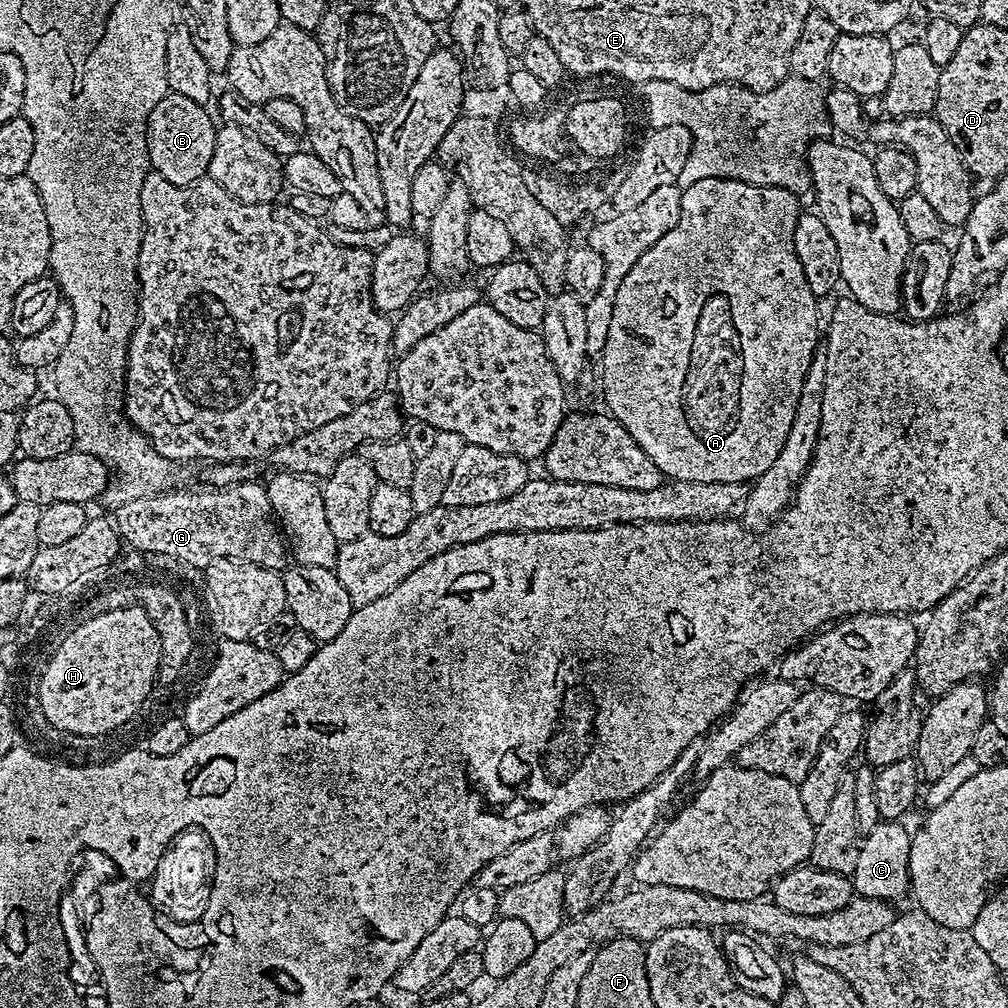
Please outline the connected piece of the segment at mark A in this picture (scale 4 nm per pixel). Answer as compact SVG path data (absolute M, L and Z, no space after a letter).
M703 180L700 184L695 184L693 188L683 189L681 198L681 218L672 232L668 232L664 237L659 238L652 246L647 247L642 254L631 264L630 270L617 279L617 289L614 290L614 302L611 308L610 330L607 331L606 342L603 343L602 350L598 357L600 365L596 368L596 376L600 379L600 392L604 395L604 408L609 420L619 432L628 437L628 441L636 447L638 455L644 459L648 465L648 471L652 473L657 481L663 483L684 484L686 486L751 486L758 482L758 478L765 474L770 466L774 466L778 454L783 450L786 438L789 437L790 426L793 425L794 414L799 402L799 392L802 390L802 378L806 370L808 361L808 351L812 345L812 325L814 317L814 305L809 300L806 290L802 290L802 282L798 278L798 272L792 261L790 254L790 230L794 219L792 212L793 201L787 196L780 196L777 192L762 192L758 188L743 188L737 184L723 184L720 180Z

